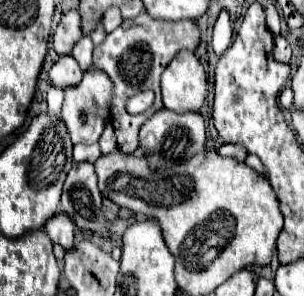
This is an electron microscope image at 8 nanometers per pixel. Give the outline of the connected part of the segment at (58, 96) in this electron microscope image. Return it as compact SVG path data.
M51 86L47 92L48 113L61 118L61 109L64 102L64 90Z

